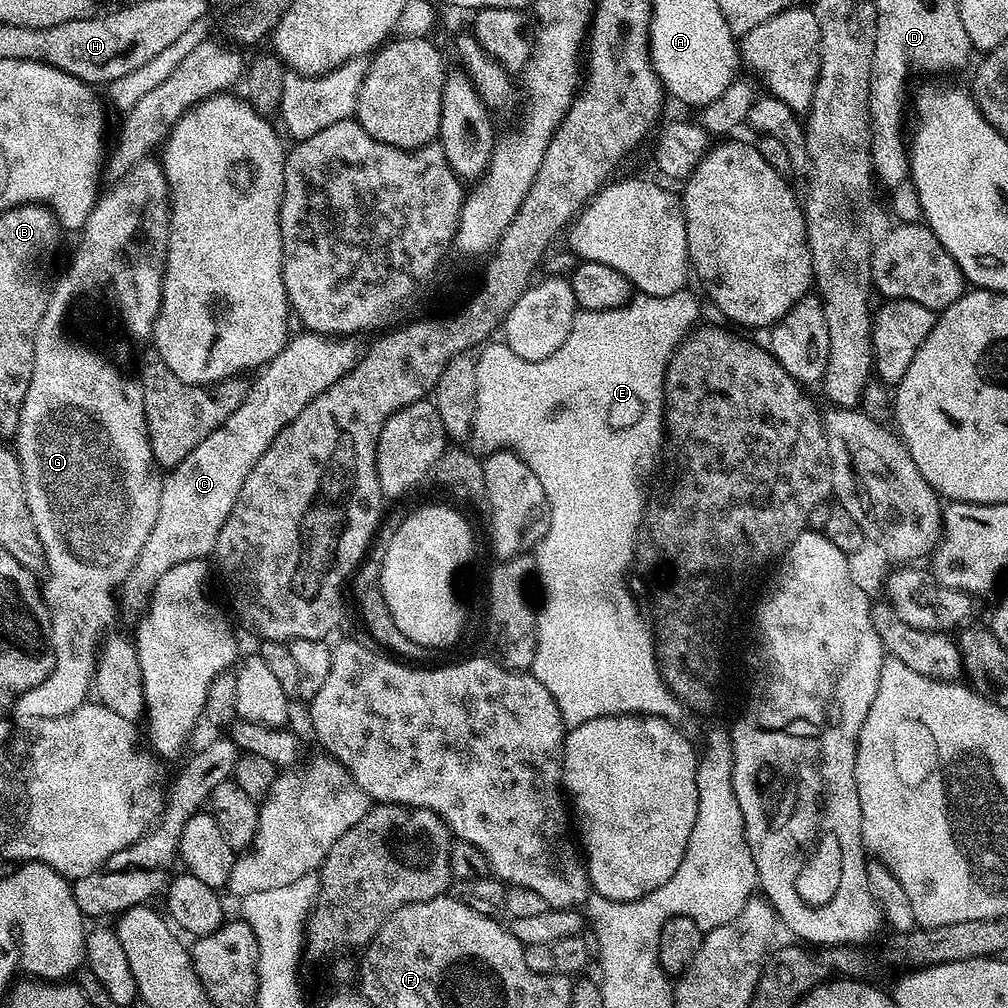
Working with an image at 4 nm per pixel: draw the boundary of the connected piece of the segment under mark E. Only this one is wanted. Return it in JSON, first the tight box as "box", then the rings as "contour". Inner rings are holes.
{"box":[471,290,700,726],"contour":[[[681,290],[669,296],[640,294],[629,300],[622,308],[607,308],[597,312],[577,311],[574,322],[570,326],[570,334],[566,334],[566,342],[562,342],[562,346],[558,346],[558,350],[554,350],[550,358],[523,360],[518,354],[509,352],[507,344],[503,342],[485,343],[482,351],[488,356],[475,357],[476,405],[472,419],[471,447],[480,454],[505,450],[516,452],[522,458],[522,462],[526,462],[526,466],[534,470],[538,482],[542,482],[542,490],[546,490],[548,531],[545,532],[534,552],[538,580],[540,576],[540,584],[544,587],[544,601],[538,604],[536,614],[536,649],[530,672],[538,678],[538,682],[542,682],[542,686],[546,686],[546,690],[550,690],[565,725],[568,726],[590,722],[590,718],[629,714],[661,716],[664,720],[679,721],[681,701],[677,700],[674,693],[668,691],[662,674],[658,672],[656,665],[652,664],[651,644],[648,642],[647,632],[644,632],[643,625],[640,624],[640,620],[637,620],[635,609],[628,598],[631,590],[624,588],[621,576],[626,575],[623,570],[624,566],[632,563],[638,552],[637,538],[633,535],[633,528],[636,528],[636,521],[640,515],[640,479],[652,464],[659,443],[660,378],[666,374],[676,347],[684,341],[684,337],[693,328],[697,327],[699,320],[696,319],[699,316],[700,304],[688,293],[688,290]]]}

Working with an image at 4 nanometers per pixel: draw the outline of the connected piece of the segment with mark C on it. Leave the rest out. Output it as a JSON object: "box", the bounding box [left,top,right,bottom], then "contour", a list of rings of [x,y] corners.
{"box":[118,330,357,609],"contour":[[[307,330],[301,333],[301,336],[293,335],[283,350],[255,373],[256,381],[251,381],[246,402],[242,402],[242,406],[238,406],[238,410],[234,410],[234,414],[230,414],[230,418],[226,418],[226,422],[222,422],[222,426],[218,426],[214,434],[198,442],[198,446],[190,450],[190,454],[186,454],[186,458],[177,468],[171,469],[163,477],[162,498],[158,502],[158,518],[154,521],[154,530],[150,530],[150,538],[146,538],[146,544],[142,546],[130,574],[118,592],[119,599],[126,607],[143,609],[151,597],[154,586],[158,586],[158,578],[162,578],[166,570],[174,570],[178,562],[203,560],[215,553],[216,539],[230,510],[234,510],[234,502],[238,502],[242,482],[246,482],[246,477],[250,470],[254,470],[258,458],[262,458],[266,446],[270,446],[270,442],[278,438],[280,431],[290,422],[294,422],[294,418],[298,418],[298,414],[302,414],[305,406],[322,390],[332,386],[338,378],[356,365],[357,341],[353,337],[320,336]]]}

